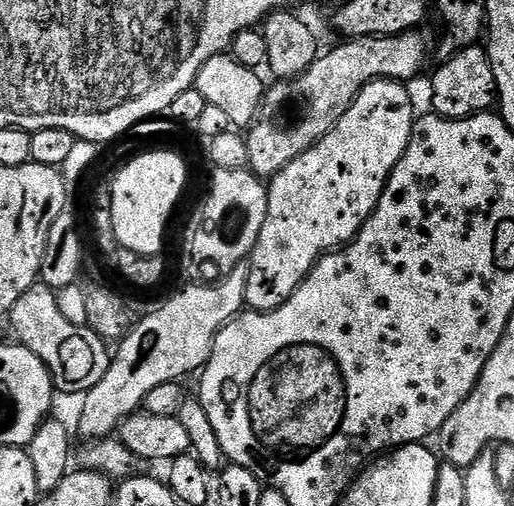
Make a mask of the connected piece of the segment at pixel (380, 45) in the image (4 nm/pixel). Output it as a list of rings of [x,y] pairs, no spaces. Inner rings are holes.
[[[414,30],[384,39],[349,39],[340,42],[340,47],[335,47],[332,51],[324,50],[316,58],[314,65],[296,79],[272,82],[272,87],[270,84],[266,88],[258,117],[245,135],[250,170],[260,177],[270,177],[285,169],[285,165],[317,145],[317,141],[321,141],[321,137],[325,137],[325,133],[329,133],[337,125],[337,121],[341,121],[349,105],[353,105],[360,89],[367,83],[372,83],[375,79],[408,81],[407,79],[417,78],[427,63],[427,43],[419,34],[418,30]]]

